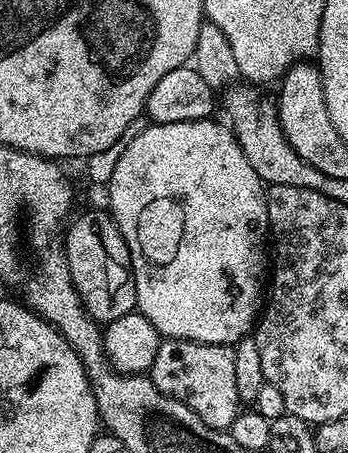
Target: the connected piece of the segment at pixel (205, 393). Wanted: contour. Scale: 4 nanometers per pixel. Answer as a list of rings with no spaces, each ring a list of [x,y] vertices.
[[[161,340],[150,376],[154,387],[158,387],[162,395],[170,395],[186,403],[186,407],[190,407],[190,411],[194,411],[194,415],[198,415],[198,419],[211,429],[228,430],[242,411],[238,375],[234,372],[234,348],[231,345]]]

